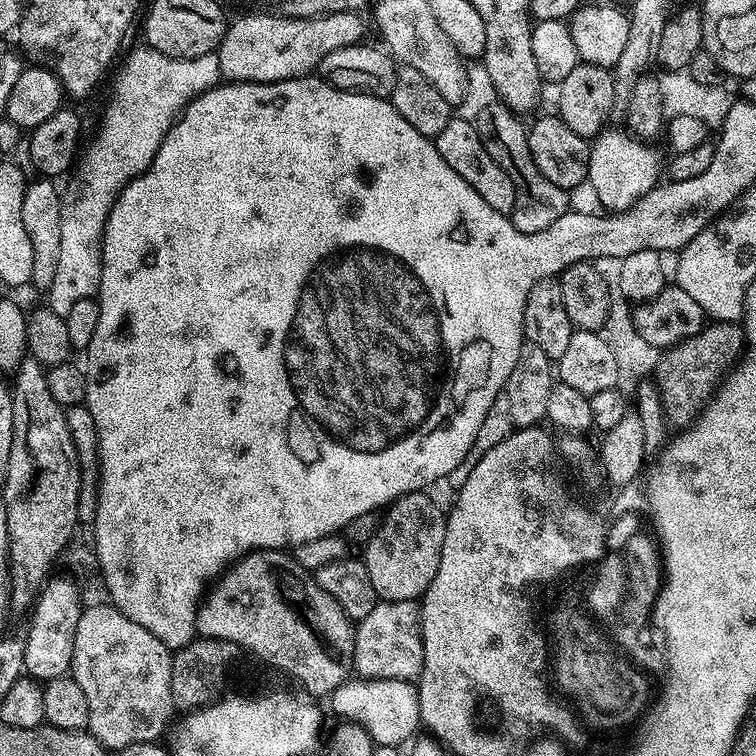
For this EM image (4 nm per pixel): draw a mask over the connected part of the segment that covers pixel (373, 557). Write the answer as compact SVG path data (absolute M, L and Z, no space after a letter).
M421 490L392 501L379 517L376 532L363 545L362 559L366 574L381 601L419 601L430 582L434 582L434 574L438 574L448 517L445 509L440 509L428 495L427 491Z

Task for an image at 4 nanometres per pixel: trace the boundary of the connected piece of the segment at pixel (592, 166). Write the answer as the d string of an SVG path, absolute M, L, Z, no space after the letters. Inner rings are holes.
M608 136L597 139L588 153L588 179L592 192L601 204L601 209L617 214L634 206L651 188L657 187L662 168L656 165L655 156L647 152L645 145L635 138L623 140L620 136Z

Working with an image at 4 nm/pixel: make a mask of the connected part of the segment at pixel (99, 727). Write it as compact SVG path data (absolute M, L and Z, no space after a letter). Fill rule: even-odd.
M111 603L96 604L93 608L85 607L81 611L78 618L78 630L74 634L74 654L72 655L70 674L76 679L78 686L82 686L82 691L86 694L86 702L90 702L90 722L88 723L87 731L91 732L94 738L98 738L98 742L102 742L105 749L112 750L113 748L113 750L119 750L131 744L151 744L161 739L160 735L167 730L168 723L172 720L172 712L174 713L176 708L176 703L170 690L172 657L173 653L169 648L154 634L150 634L150 630L146 630L146 626L138 626L138 622L126 618L126 614L122 614Z

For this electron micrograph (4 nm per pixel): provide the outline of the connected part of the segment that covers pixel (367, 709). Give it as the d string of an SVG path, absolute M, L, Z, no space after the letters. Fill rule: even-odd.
M402 679L347 680L329 693L331 710L339 719L363 724L377 747L401 747L416 735L420 723L420 691L413 682Z

